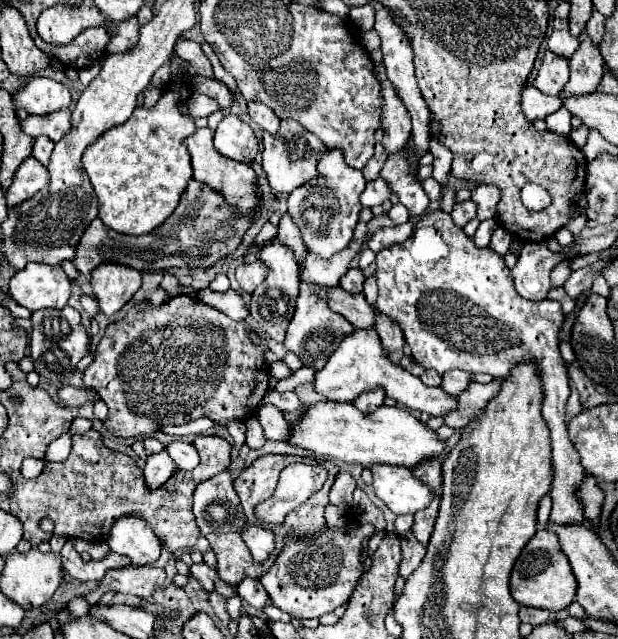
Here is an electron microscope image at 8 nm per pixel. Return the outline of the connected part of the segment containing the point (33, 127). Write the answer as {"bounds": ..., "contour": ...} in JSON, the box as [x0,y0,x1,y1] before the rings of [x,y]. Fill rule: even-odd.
{"bounds":[20,110,70,142],"contour":[[[60,110],[50,116],[28,116],[20,122],[20,126],[32,138],[46,136],[58,142],[70,130],[70,110]]]}

